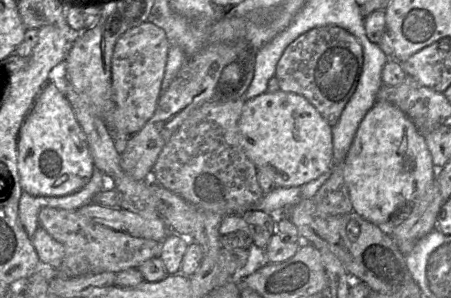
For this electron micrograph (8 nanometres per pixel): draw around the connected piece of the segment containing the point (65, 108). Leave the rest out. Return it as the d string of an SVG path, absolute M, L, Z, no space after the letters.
M48 81L27 114L18 134L17 161L21 187L33 196L64 196L82 189L90 180L94 163L87 136L66 96Z

